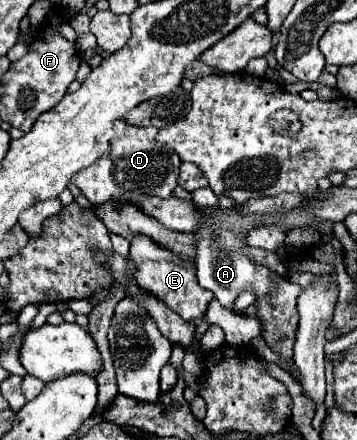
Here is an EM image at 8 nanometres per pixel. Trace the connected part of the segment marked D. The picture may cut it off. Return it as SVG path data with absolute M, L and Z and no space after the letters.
M116 121L114 123L114 137L110 141L110 151L106 151L94 165L78 171L72 177L72 183L82 191L82 195L86 195L86 199L92 205L102 205L106 201L118 201L118 203L134 203L138 205L144 197L162 197L168 199L174 191L174 187L178 185L178 167L180 167L180 159L176 153L172 151L164 151L160 147L160 143L156 141L156 127L136 127L136 125L128 125L126 121Z

